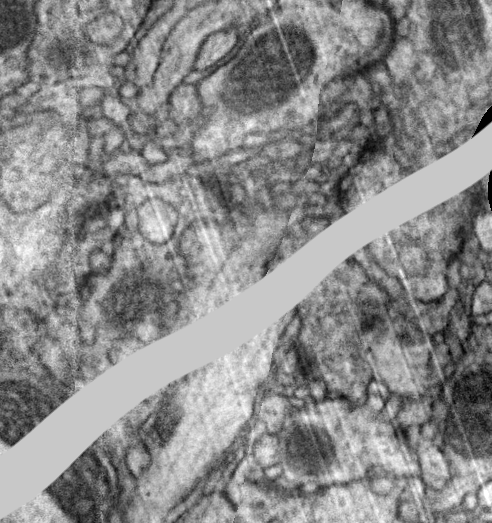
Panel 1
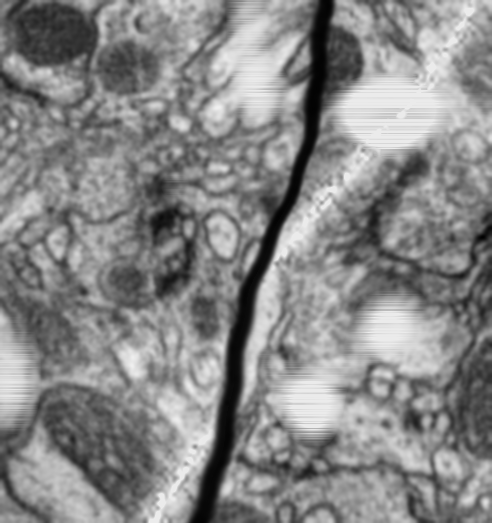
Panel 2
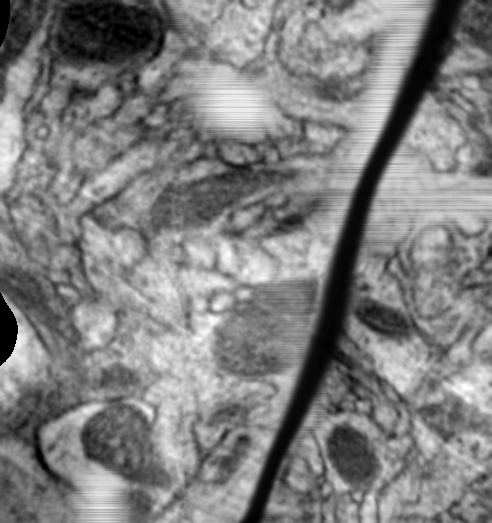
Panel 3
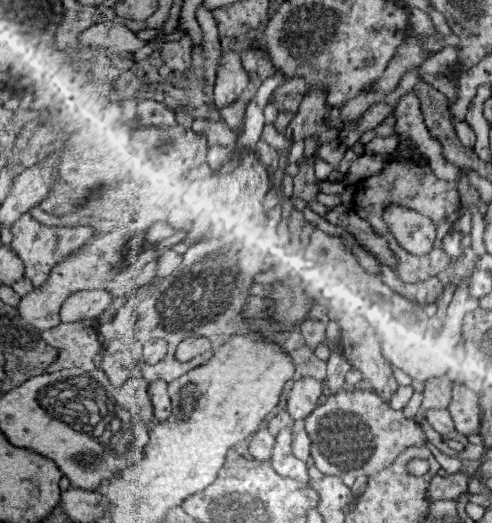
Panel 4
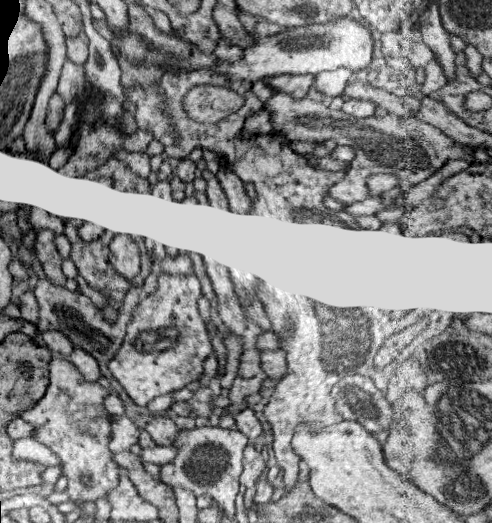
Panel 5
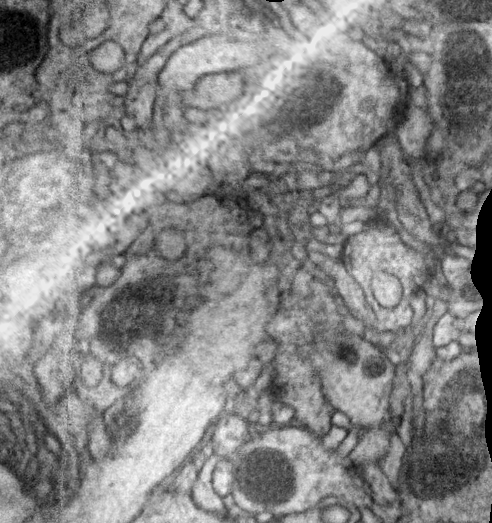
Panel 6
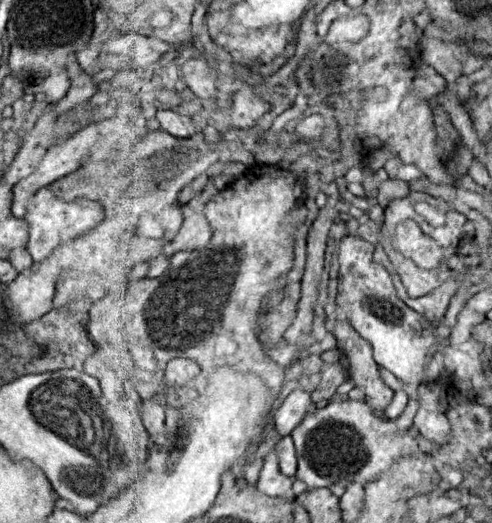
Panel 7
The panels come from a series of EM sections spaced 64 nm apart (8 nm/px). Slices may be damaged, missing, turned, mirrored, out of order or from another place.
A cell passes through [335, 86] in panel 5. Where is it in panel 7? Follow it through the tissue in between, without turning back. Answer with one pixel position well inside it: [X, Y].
[196, 73]

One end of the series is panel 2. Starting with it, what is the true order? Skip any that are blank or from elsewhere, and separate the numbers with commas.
2, 1, 6, 4, 7, 3, 5

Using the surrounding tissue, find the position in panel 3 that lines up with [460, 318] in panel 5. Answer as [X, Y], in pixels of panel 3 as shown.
[113, 338]

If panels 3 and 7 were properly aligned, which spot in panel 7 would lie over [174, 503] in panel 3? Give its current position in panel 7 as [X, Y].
[128, 485]

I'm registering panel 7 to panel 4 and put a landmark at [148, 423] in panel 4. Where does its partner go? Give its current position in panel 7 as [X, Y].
[147, 449]

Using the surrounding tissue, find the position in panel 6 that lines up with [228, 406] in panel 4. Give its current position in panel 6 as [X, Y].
[158, 441]

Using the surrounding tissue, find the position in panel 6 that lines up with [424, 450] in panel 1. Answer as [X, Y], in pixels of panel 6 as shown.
[378, 486]

